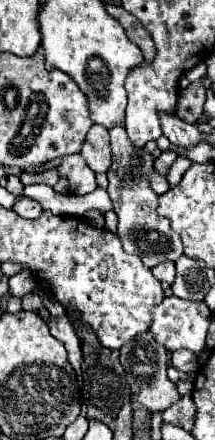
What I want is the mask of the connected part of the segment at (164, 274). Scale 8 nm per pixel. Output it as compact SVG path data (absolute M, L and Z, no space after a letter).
M163 262L163 264L155 266L151 272L153 272L153 276L155 276L157 280L161 280L161 282L173 284L173 280L175 280L175 264L173 264L173 262Z

